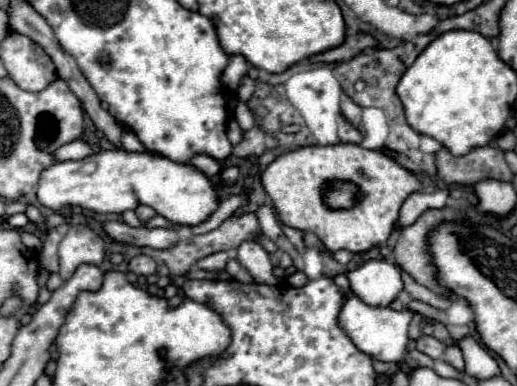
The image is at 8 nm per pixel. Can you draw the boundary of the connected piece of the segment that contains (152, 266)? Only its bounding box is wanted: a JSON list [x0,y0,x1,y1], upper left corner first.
[128,255,156,275]

